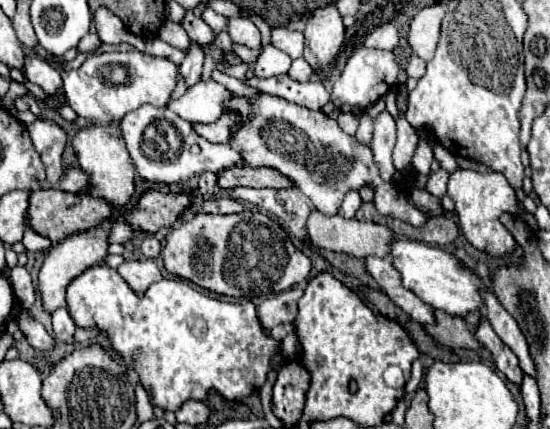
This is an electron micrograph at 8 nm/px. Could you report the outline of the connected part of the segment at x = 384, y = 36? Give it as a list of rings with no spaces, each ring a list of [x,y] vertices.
[[[391,21],[384,22],[375,28],[367,38],[365,38],[365,46],[367,48],[381,48],[381,50],[393,50],[399,42],[399,32],[395,30],[395,26]]]

